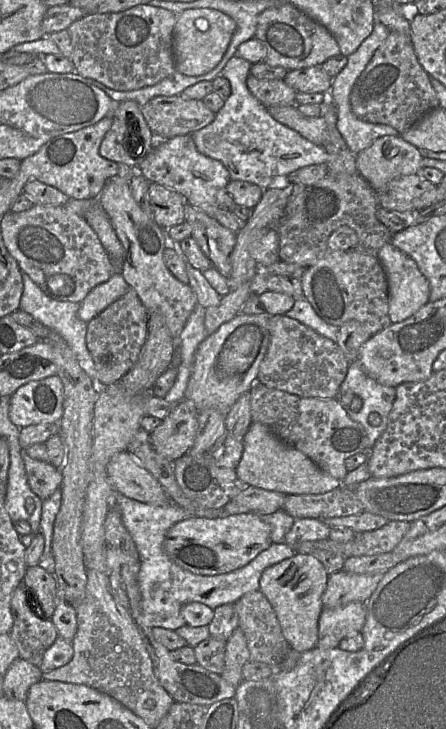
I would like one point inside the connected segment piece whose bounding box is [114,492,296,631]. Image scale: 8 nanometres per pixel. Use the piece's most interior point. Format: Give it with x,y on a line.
165,587

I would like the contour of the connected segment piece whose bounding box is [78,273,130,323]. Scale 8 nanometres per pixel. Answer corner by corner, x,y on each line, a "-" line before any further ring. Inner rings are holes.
115,273
108,281
96,286
80,303
78,316
88,323
110,304
121,298
130,286
121,273

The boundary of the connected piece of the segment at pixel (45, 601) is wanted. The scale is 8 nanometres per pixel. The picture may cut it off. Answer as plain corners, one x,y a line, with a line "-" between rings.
39,565
27,567
21,584
27,589
30,610
32,611
31,592
38,608
37,613
33,613
43,619
51,619
57,604
61,600
57,579
53,572

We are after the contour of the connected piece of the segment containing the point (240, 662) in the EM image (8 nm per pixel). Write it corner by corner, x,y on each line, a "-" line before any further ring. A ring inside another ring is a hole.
238,627
226,641
225,666
221,674
232,686
239,686
243,681
242,667
249,661
250,653
247,647
245,635

